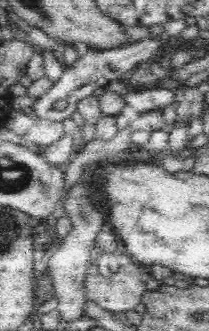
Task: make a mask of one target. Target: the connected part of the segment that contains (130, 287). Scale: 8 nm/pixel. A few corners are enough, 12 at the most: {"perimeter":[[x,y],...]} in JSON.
{"perimeter":[[121,256],[110,278],[88,266],[86,298],[114,313],[147,291],[139,264]]}

